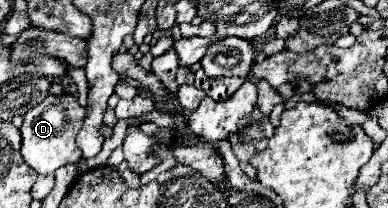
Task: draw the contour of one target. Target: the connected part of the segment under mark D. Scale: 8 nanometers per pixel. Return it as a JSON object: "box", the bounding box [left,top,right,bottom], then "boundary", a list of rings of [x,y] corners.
{"box":[21,96,85,174],"boundary":[[[47,96],[43,102],[39,102],[35,108],[31,108],[21,126],[21,156],[27,166],[31,166],[39,174],[53,174],[59,166],[67,162],[77,162],[81,158],[81,150],[75,146],[75,136],[81,128],[85,112],[83,106],[73,96]]]}

